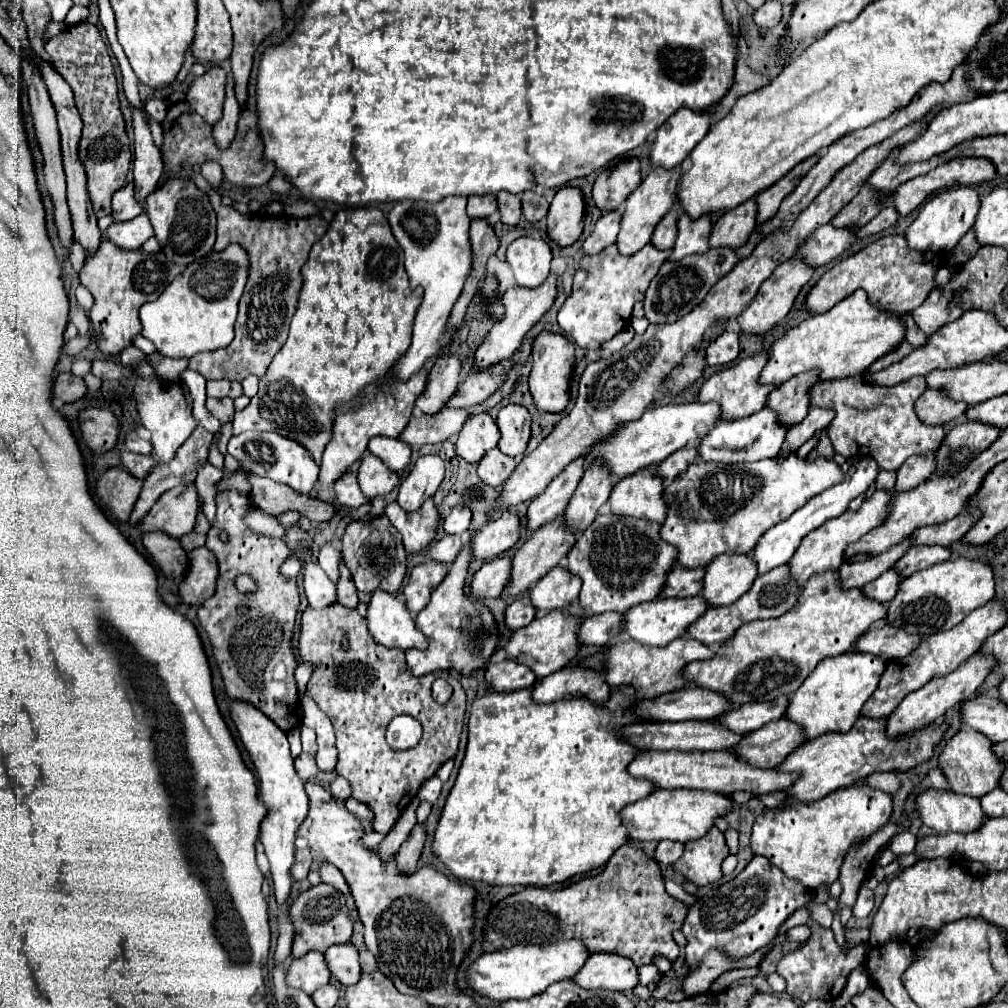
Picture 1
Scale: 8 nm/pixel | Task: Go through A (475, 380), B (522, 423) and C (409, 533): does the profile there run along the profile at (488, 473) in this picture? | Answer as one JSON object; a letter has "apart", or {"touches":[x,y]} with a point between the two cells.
{"A":"apart","B":{"touches":[505,453]},"C":"apart"}

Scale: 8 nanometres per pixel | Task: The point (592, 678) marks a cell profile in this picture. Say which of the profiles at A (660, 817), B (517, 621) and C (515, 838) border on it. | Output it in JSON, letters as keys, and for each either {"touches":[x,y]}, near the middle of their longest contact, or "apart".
{"A":"apart","B":"apart","C":{"touches":[569,699]}}

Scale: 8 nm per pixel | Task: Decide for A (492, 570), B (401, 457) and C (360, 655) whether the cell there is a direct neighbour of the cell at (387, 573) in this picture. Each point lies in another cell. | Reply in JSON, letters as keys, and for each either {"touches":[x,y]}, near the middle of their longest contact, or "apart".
{"A":"apart","B":"apart","C":"apart"}

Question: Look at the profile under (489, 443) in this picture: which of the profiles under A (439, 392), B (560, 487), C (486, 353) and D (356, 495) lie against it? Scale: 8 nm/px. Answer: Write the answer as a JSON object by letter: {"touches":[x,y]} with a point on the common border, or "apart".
{"A":"apart","B":"apart","C":"apart","D":"apart"}

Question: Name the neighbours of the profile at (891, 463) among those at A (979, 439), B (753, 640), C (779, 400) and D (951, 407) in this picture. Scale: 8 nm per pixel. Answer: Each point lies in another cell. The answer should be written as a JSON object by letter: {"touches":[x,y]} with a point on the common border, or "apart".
{"A":{"touches":[943,439]},"B":"apart","C":{"touches":[809,393]},"D":{"touches":[919,417]}}

